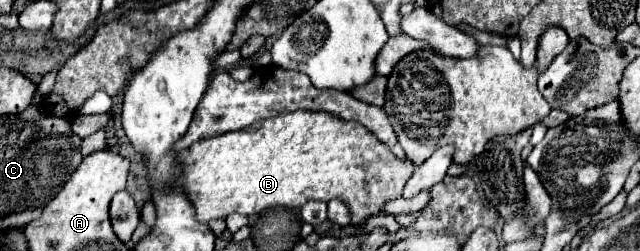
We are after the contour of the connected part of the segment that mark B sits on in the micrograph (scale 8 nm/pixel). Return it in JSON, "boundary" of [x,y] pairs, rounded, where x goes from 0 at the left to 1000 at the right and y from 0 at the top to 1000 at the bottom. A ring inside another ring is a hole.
{"boundary":[[[461,438],[461,446],[445,446],[445,454],[436,454],[430,470],[414,470],[414,478],[405,478],[373,526],[352,526],[345,542],[333,542],[333,550],[323,550],[323,558],[314,558],[314,566],[305,566],[298,590],[286,598],[283,606],[283,645],[286,645],[286,709],[280,725],[280,741],[289,749],[289,765],[295,773],[305,837],[308,837],[308,876],[314,884],[327,884],[333,869],[352,869],[364,845],[373,845],[373,853],[398,853],[398,845],[411,845],[411,837],[420,837],[420,829],[430,829],[430,821],[445,821],[445,829],[470,829],[480,797],[505,797],[505,805],[514,805],[514,797],[533,797],[542,813],[542,829],[548,837],[548,876],[552,876],[552,900],[561,908],[580,853],[589,853],[602,805],[608,789],[617,789],[617,781],[627,781],[630,765],[630,741],[636,725],[636,709],[648,685],[652,653],[642,645],[639,629],[623,629],[617,622],[614,606],[608,606],[608,590],[567,502],[555,478],[533,478],[527,454],[511,454],[511,446],[486,446],[486,438]]]}

